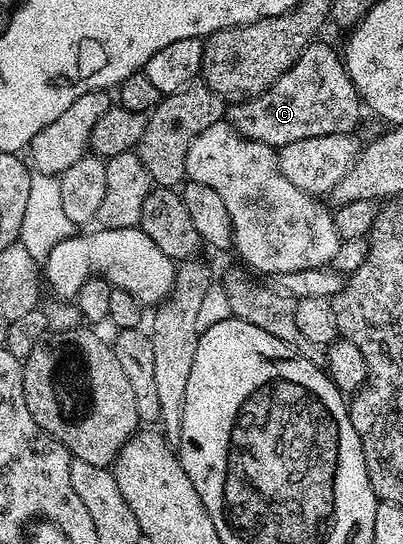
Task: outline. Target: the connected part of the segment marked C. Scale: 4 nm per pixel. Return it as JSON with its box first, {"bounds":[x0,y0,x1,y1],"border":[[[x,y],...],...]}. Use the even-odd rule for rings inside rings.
{"bounds":[226,38,362,150],"border":[[[317,38],[307,44],[294,66],[290,66],[290,70],[286,70],[286,74],[282,74],[282,78],[278,78],[278,82],[271,84],[265,92],[249,100],[233,103],[226,112],[227,123],[237,128],[246,138],[268,144],[277,150],[290,142],[302,142],[302,138],[355,133],[356,123],[360,120],[360,108],[362,109],[360,94],[356,91],[341,53],[339,56],[330,45],[323,44],[322,41],[323,39]]]}

